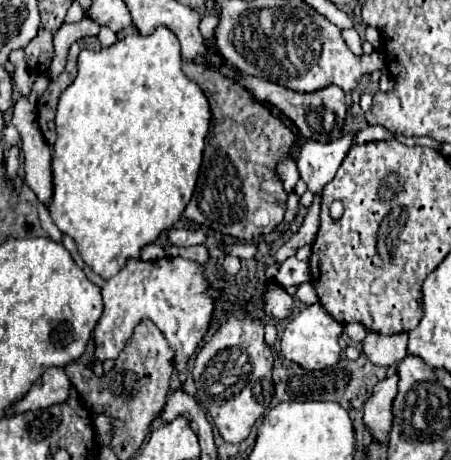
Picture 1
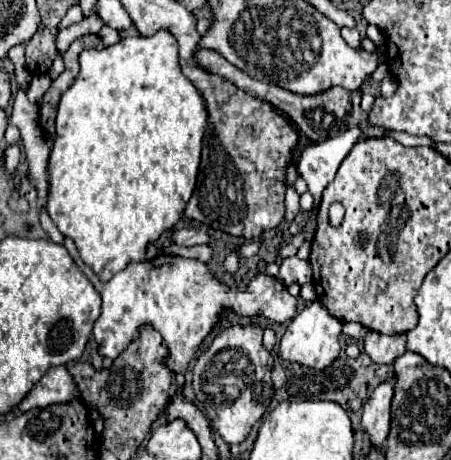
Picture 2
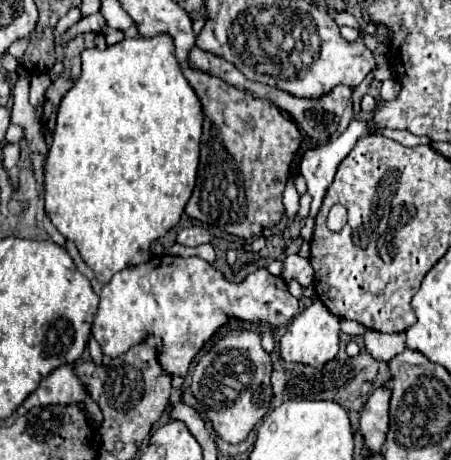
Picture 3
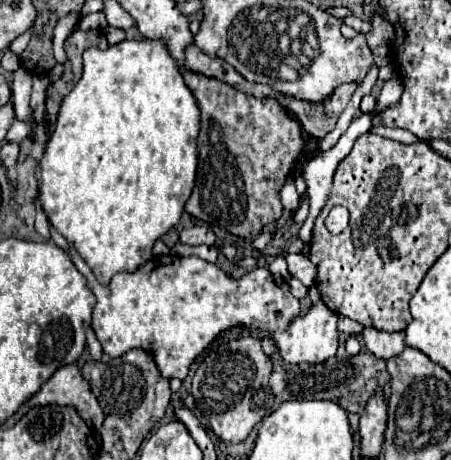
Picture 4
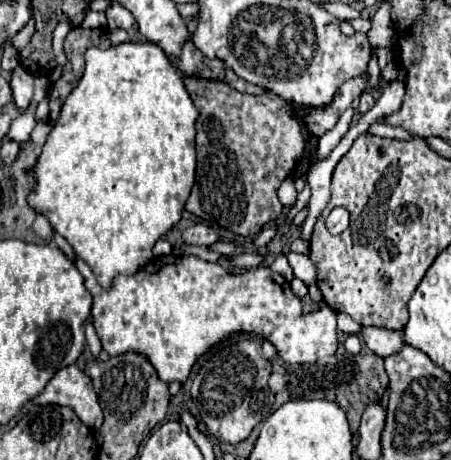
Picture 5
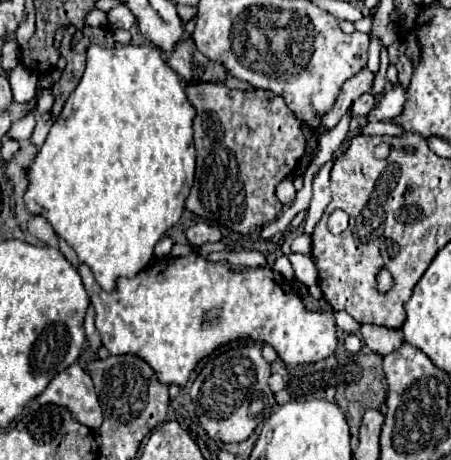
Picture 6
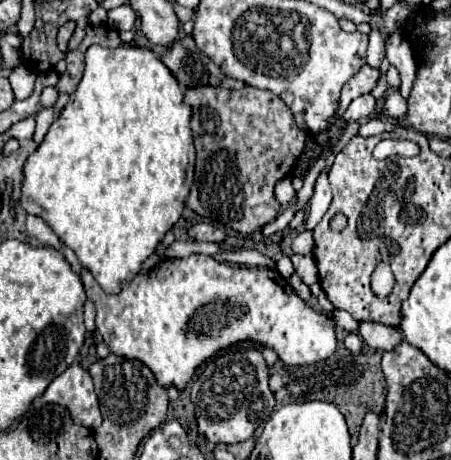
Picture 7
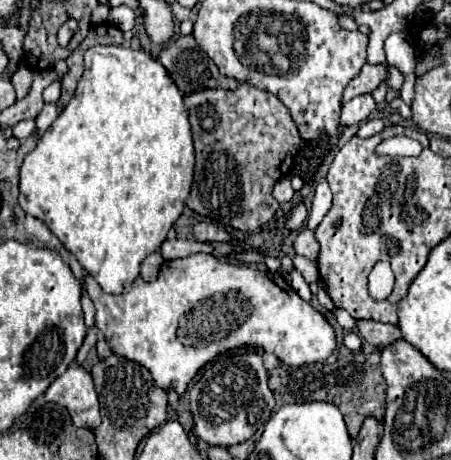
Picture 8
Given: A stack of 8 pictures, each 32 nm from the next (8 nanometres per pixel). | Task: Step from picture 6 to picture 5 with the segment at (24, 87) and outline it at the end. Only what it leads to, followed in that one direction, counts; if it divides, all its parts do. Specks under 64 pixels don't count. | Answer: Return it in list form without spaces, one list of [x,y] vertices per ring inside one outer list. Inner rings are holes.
[[[18,66],[18,68],[12,72],[10,88],[12,88],[14,104],[18,106],[20,114],[24,114],[26,108],[28,108],[28,104],[30,104],[30,100],[32,100],[32,88],[34,88],[32,74],[26,72],[22,66]]]

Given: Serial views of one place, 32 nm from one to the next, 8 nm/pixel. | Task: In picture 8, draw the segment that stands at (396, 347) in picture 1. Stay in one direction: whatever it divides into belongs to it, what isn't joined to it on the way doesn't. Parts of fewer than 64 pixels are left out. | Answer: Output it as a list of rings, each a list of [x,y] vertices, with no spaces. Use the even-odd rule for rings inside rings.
[[[360,320],[358,332],[368,344],[372,344],[376,348],[388,348],[390,344],[394,344],[402,338],[402,332],[400,332],[398,326],[380,324],[380,322],[374,322],[374,320]]]

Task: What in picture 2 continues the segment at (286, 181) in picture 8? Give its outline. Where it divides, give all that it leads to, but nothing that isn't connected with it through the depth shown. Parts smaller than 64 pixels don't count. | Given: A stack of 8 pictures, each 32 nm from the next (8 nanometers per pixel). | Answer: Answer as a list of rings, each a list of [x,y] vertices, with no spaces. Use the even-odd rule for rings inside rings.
[[[288,188],[288,190],[286,190],[286,222],[292,222],[294,216],[298,214],[298,210],[300,210],[298,198],[300,198],[300,196],[296,194],[294,188]]]

